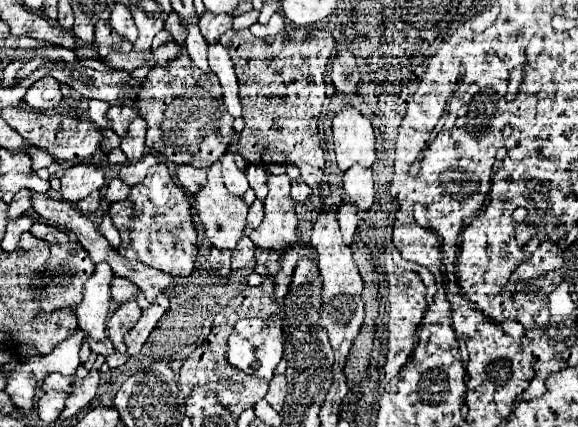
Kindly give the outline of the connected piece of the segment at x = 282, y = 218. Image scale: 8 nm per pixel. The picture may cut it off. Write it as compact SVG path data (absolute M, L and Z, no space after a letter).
M269 174L267 178L269 194L265 198L265 216L249 238L257 248L281 250L297 242L297 214L289 196L289 176Z

